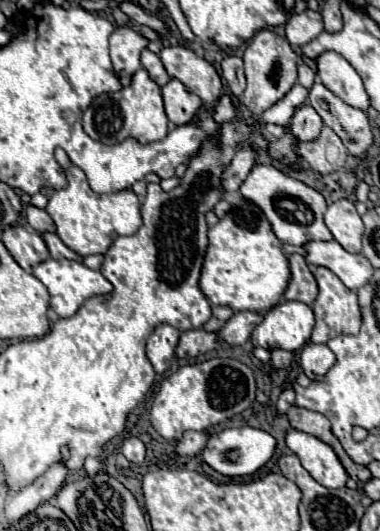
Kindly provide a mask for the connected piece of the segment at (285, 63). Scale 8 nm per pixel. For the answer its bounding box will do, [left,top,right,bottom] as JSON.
[243,29,297,115]

